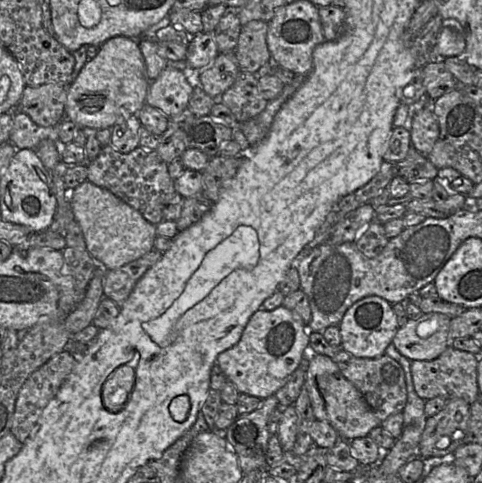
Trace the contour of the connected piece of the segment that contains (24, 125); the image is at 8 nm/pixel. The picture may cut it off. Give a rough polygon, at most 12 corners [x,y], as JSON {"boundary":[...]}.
{"boundary":[[12,110],[9,142],[16,149],[36,151],[44,139],[58,141],[59,124],[37,125]]}

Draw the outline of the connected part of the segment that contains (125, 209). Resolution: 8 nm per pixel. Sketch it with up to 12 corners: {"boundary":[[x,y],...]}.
{"boundary":[[84,181],[71,208],[106,270],[154,249],[156,225]]}

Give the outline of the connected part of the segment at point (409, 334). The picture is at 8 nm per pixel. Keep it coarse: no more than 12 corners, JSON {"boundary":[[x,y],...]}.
{"boundary":[[426,313],[392,343],[410,361],[434,360],[449,345],[451,318]]}

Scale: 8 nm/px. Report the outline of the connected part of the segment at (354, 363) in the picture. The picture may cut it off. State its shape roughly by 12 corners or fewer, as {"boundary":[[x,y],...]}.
{"boundary":[[384,354],[333,358],[381,422],[407,402],[402,366]]}

